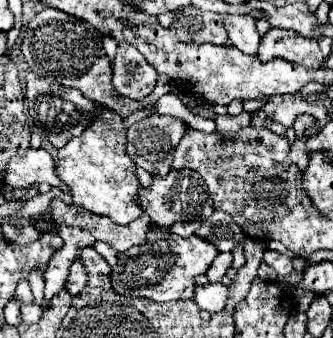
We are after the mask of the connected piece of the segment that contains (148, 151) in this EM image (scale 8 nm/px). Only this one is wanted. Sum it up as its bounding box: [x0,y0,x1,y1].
[126,113,186,177]

